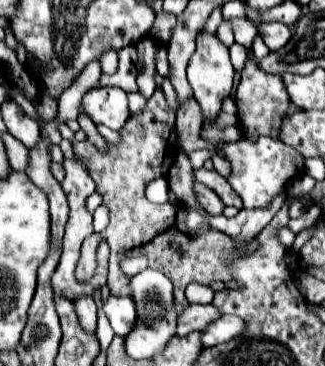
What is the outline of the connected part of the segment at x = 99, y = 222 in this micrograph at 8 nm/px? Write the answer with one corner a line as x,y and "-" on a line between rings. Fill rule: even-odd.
101,205
101,207
97,207
95,213
93,213
93,227
95,227
95,231
99,233
99,231
103,231
103,229
107,227
107,223
109,223
109,213
107,213
107,209

